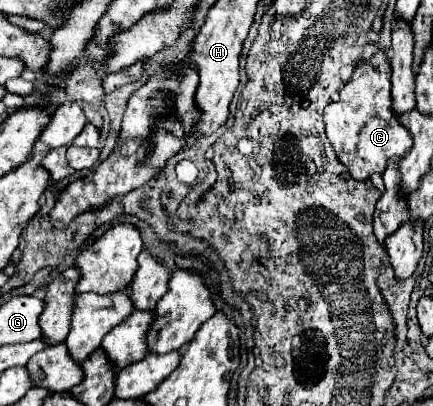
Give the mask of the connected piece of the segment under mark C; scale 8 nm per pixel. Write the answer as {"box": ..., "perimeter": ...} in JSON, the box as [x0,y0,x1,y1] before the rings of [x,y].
{"box":[325,51,411,181],"perimeter":[[[383,51],[375,53],[371,61],[359,63],[351,81],[341,89],[341,99],[325,107],[325,129],[327,137],[337,153],[337,159],[349,169],[351,177],[357,181],[369,179],[373,173],[383,173],[391,159],[401,159],[411,151],[411,135],[409,131],[397,121],[395,113],[391,111],[391,65]]]}

